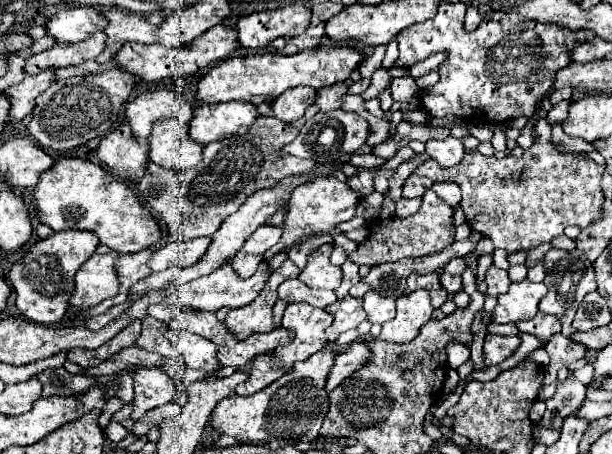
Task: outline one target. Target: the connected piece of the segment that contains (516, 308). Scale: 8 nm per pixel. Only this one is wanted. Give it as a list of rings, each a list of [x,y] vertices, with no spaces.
[[[528,279],[512,283],[510,291],[498,297],[498,305],[492,313],[494,323],[516,323],[532,319],[538,313],[538,303],[546,295],[544,283],[532,283]]]

